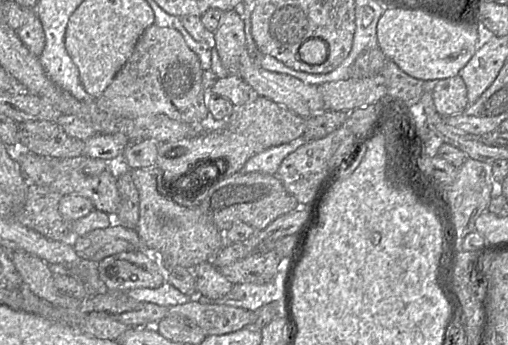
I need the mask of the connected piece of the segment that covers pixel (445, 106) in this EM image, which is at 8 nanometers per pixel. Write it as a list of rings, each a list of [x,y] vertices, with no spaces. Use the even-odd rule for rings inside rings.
[[[459,75],[438,80],[432,98],[438,114],[442,117],[460,114],[469,107],[466,84]]]

